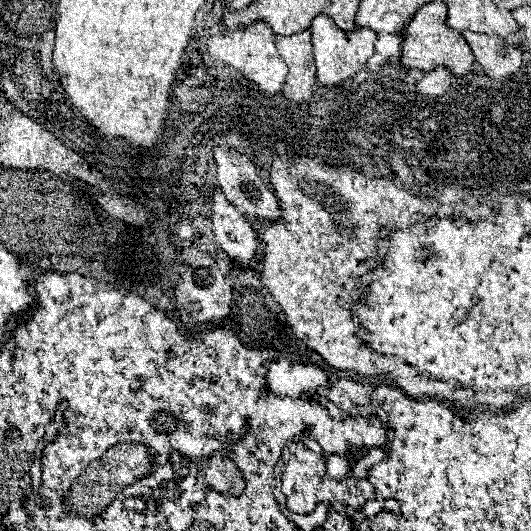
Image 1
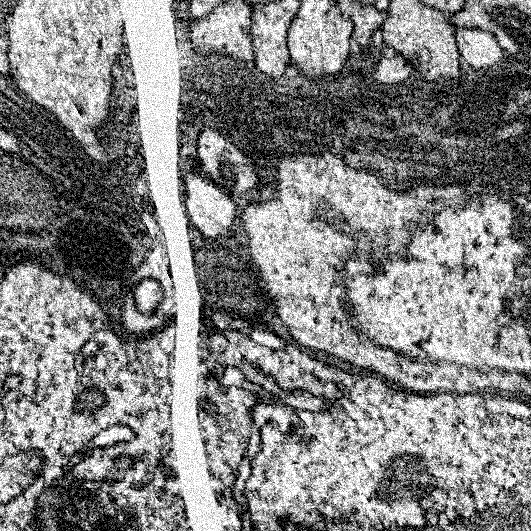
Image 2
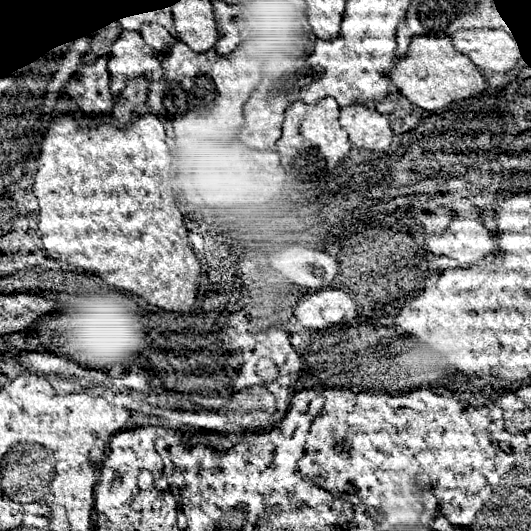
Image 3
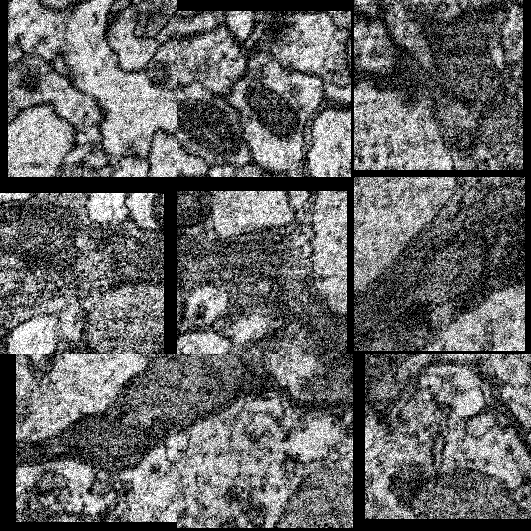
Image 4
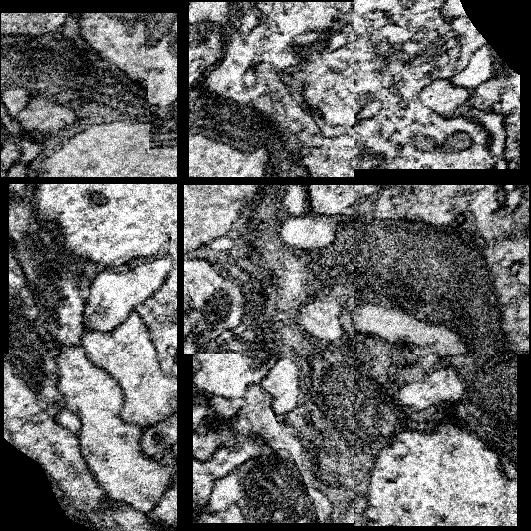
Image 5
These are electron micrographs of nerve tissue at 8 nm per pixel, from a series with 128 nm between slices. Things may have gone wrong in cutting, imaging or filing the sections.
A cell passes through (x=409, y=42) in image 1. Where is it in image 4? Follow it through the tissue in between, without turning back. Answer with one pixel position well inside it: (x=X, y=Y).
(x=30, y=151)

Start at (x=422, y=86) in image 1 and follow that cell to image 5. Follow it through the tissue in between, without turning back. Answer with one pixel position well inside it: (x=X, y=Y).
(x=282, y=384)

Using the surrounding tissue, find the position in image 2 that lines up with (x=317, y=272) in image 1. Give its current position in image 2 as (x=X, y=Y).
(x=280, y=235)

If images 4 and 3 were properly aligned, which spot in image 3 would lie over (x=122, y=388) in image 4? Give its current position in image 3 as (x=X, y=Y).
(x=455, y=341)

